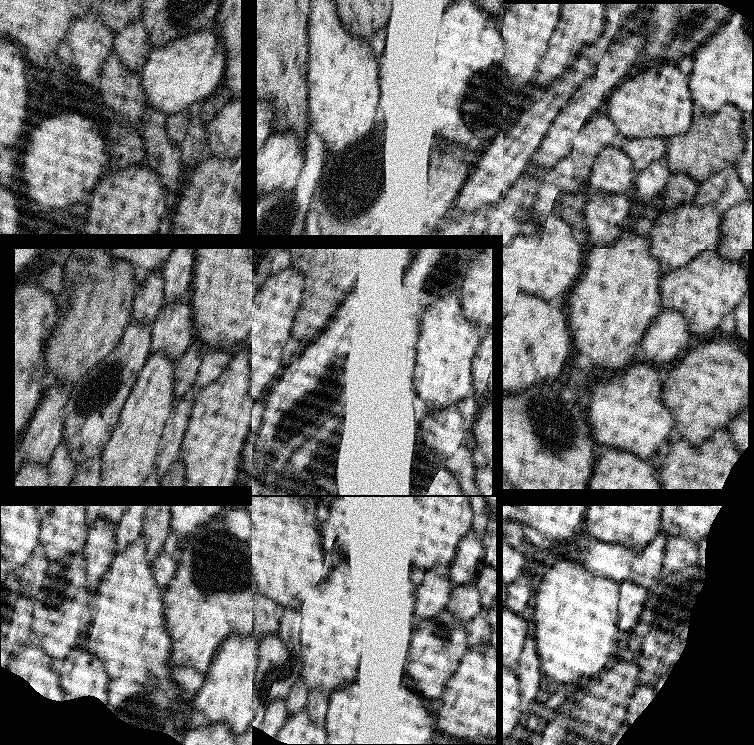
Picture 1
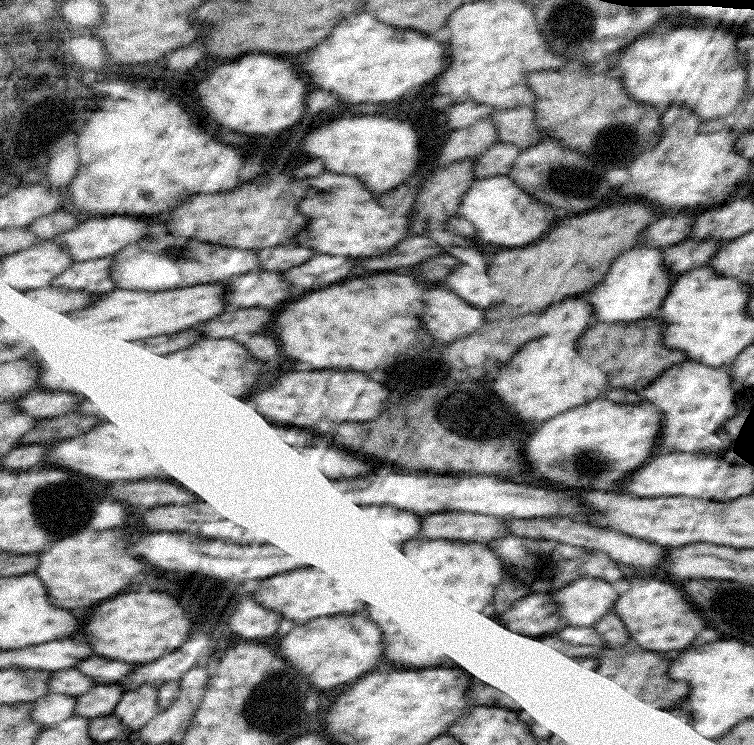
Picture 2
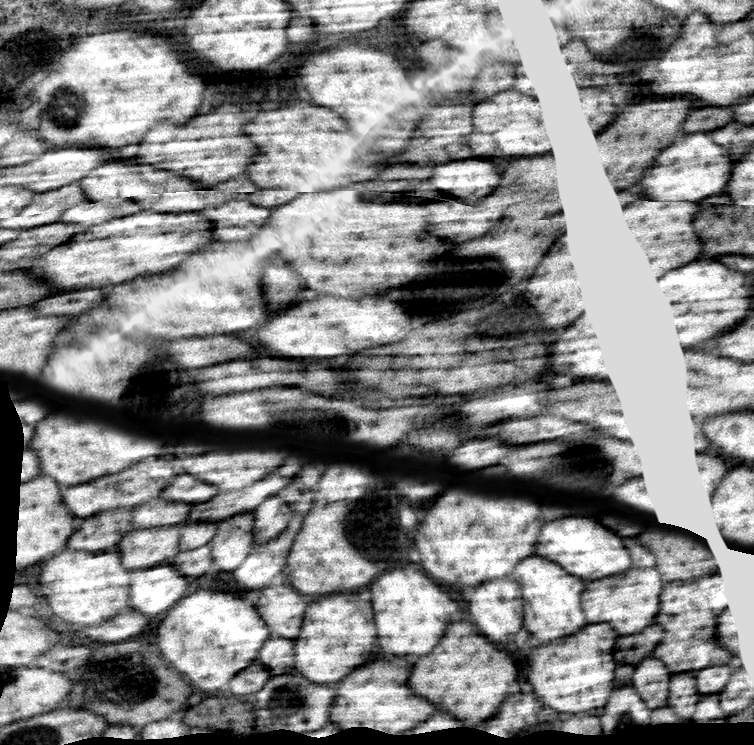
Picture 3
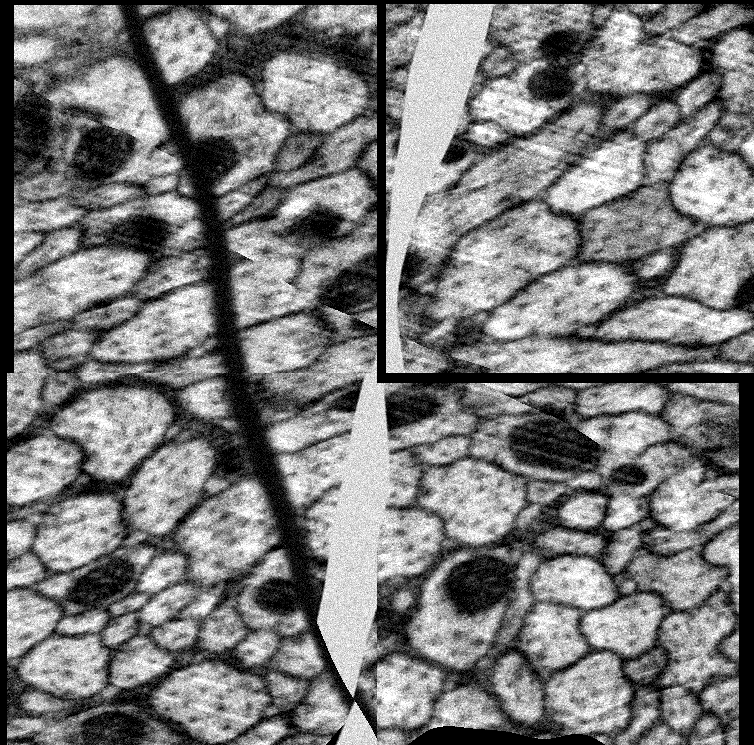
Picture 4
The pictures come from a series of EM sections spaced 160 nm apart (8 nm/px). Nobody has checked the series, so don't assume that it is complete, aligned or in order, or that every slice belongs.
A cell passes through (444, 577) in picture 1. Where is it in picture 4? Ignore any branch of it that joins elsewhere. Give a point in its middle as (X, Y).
(100, 583)

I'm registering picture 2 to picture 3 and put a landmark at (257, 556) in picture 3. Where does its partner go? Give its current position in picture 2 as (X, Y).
(144, 733)

